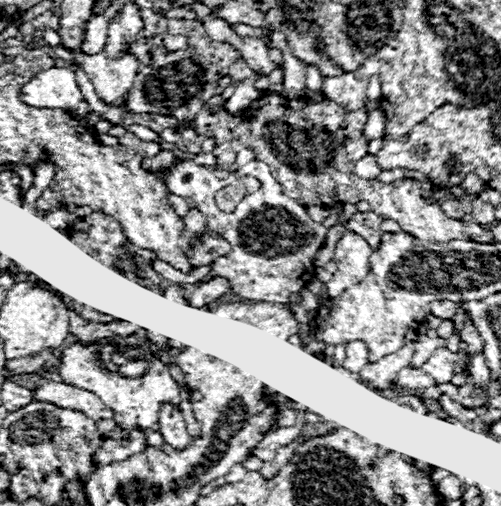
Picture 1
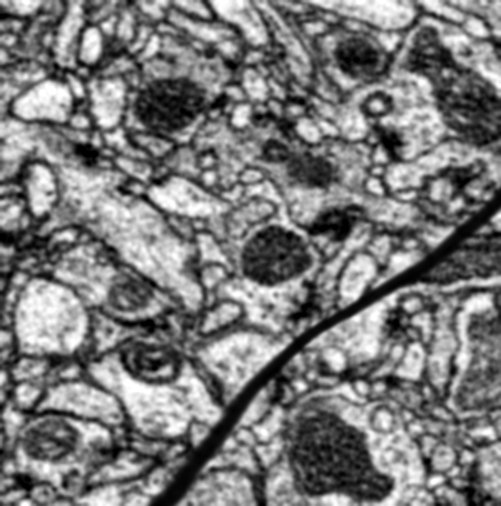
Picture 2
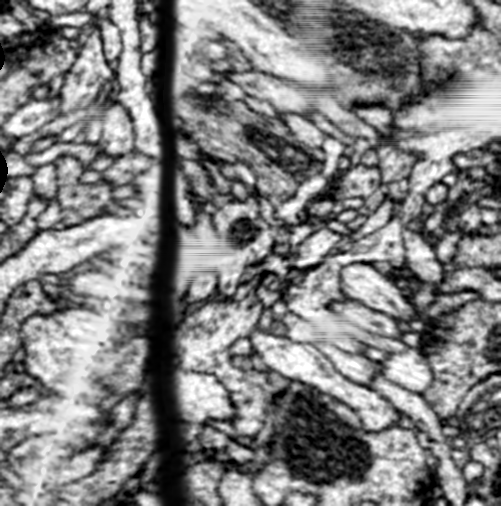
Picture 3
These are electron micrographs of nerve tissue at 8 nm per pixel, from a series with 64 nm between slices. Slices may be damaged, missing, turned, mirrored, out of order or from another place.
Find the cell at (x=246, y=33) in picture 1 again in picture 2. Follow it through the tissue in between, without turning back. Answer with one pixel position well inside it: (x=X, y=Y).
(x=230, y=51)

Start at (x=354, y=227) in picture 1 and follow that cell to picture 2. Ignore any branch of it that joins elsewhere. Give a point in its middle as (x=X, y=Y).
(x=380, y=247)

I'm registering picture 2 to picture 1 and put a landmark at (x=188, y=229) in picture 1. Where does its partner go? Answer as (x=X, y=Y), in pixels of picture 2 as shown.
(x=192, y=252)

